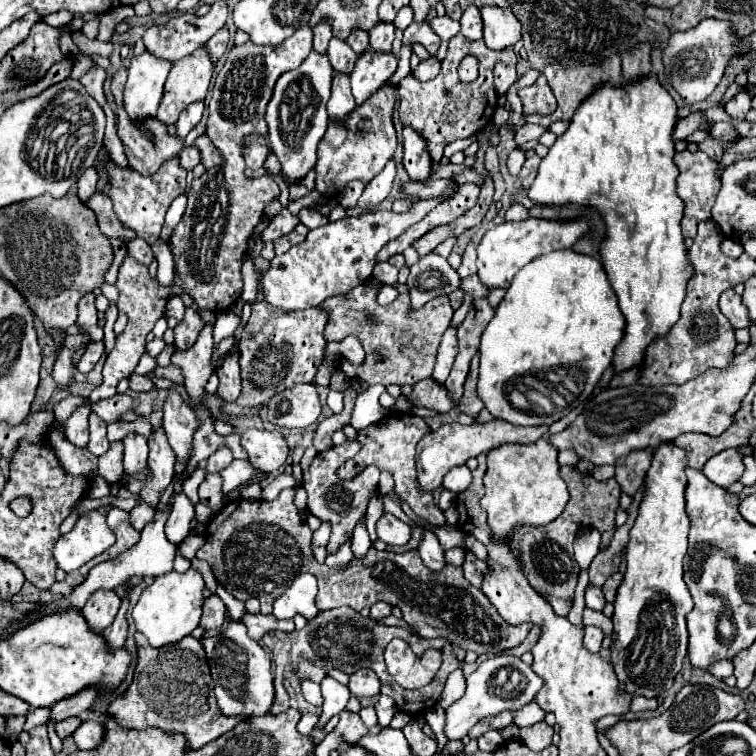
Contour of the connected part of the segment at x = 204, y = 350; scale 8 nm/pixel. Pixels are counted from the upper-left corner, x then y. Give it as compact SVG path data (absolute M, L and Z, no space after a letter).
M207 324L199 333L193 348L185 348L185 352L175 348L171 357L173 366L181 368L181 372L183 372L185 388L193 400L193 406L201 404L201 398L205 394L205 384L207 384L209 376L213 374L213 368L209 364L211 350L213 350L212 333L213 324Z

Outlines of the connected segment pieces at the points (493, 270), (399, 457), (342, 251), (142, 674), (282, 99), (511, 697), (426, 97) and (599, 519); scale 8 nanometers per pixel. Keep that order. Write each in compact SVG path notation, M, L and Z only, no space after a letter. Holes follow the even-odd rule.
M527 218L519 222L503 222L491 228L477 246L477 268L479 280L487 288L509 288L513 276L529 264L533 258L559 250L571 248L581 236L591 230L591 222L587 218L577 220L545 220L545 218Z
M391 412L387 414L389 418L383 418L363 430L357 432L357 442L361 444L361 452L357 456L353 456L349 462L345 462L337 474L341 478L353 478L357 476L365 466L377 466L379 470L387 470L391 472L393 480L395 480L395 494L409 504L409 508L423 520L435 524L435 526L443 526L445 524L445 516L443 512L433 504L433 492L421 492L419 484L417 484L417 462L415 462L415 446L417 442L431 432L429 424L425 422L425 418L413 416L413 414L399 414L399 412Z
M443 198L439 200L417 200L413 204L411 210L397 214L397 212L365 212L359 216L345 216L337 222L329 222L325 226L319 226L315 230L309 230L305 242L289 248L283 256L275 256L271 260L271 266L263 272L261 276L261 300L265 300L271 306L277 306L281 310L305 310L305 308L313 308L323 304L329 296L337 296L337 294L345 294L349 292L349 288L355 288L357 284L363 284L375 266L375 254L391 240L395 240L397 236L401 236L411 224L415 224L417 220L421 220L421 216L425 216L429 210L433 210Z
M137 632L135 642L137 642L137 666L133 682L125 694L117 696L109 704L109 714L115 716L121 726L135 730L159 726L167 732L181 732L185 734L189 748L199 750L207 742L229 732L237 722L245 718L245 716L223 716L219 712L205 650L197 638L185 636L175 644L167 644L163 648L151 648L147 638L141 632Z
M311 52L307 60L297 68L285 72L273 90L273 98L267 104L265 120L269 124L269 148L277 154L281 162L281 172L289 182L305 176L317 162L317 144L327 130L329 114L325 104L329 100L333 80L333 66L327 54Z
M493 656L489 660L485 660L469 678L467 678L467 690L465 694L447 708L447 724L445 724L445 734L449 740L463 740L467 736L467 732L481 722L483 718L489 716L497 716L505 710L515 712L519 708L523 708L525 704L533 702L537 692L543 688L543 680L541 676L537 676L533 672L533 668L529 664L525 664L521 658L517 656Z
M461 32L449 40L447 58L443 60L441 72L437 78L429 82L417 80L413 74L407 74L399 86L399 118L405 126L411 126L419 134L423 134L429 140L429 152L439 152L447 144L455 142L457 138L469 138L483 130L491 120L493 112L497 108L497 92L493 86L493 68L499 60L507 60L507 66L517 66L517 54L513 48L505 48L505 52L493 52L491 48L485 48L485 42L473 42L467 40ZM465 54L477 56L481 68L479 78L475 82L461 82L457 76L457 66Z
M561 466L561 476L567 482L571 500L565 506L563 514L547 526L519 526L513 532L513 548L515 552L521 554L525 574L531 582L531 586L545 596L555 596L555 598L567 598L575 592L577 586L577 576L581 568L577 568L577 562L573 560L573 540L577 532L583 528L594 527L601 533L614 530L615 512L621 498L621 488L615 478L609 478L605 482L597 482L589 474L581 474L575 466ZM587 516L587 522L583 522Z

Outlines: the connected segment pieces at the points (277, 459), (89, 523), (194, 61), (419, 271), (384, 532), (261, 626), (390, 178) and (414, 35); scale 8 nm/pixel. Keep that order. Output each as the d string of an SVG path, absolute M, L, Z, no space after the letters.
M249 428L247 432L241 434L241 438L243 438L241 440L243 448L249 452L251 464L265 472L275 472L277 468L281 468L291 454L285 436L277 430L269 432L269 430Z
M89 510L81 516L75 528L63 534L55 544L57 566L65 572L77 570L91 558L99 556L115 544L113 530L107 526L107 516L99 510Z
M201 46L197 52L177 60L165 82L165 94L157 110L157 118L165 124L173 124L185 106L195 100L203 100L207 96L213 70L215 62L211 60L207 46Z
M437 254L421 256L415 266L411 266L411 274L407 278L411 310L423 308L425 302L435 296L447 296L457 290L461 284L459 274L449 266L449 262Z
M383 512L383 516L377 520L377 536L391 546L403 546L411 538L411 528L393 514Z
M245 612L241 620L237 620L241 624L247 626L247 632L253 640L259 640L263 632L269 632L269 630L285 630L285 632L293 632L295 630L295 624L293 620L279 620L275 618L273 614L249 614Z
M389 160L389 164L385 166L385 170L375 176L363 190L361 198L359 198L359 206L363 210L373 210L377 208L391 192L393 188L393 182L395 182L395 174L397 174L397 166L395 166L395 160Z
M427 20L421 22L421 24L413 22L411 26L407 26L403 30L403 44L411 46L415 42L421 42L431 55L436 55L439 44L441 44L441 40L437 40L437 34L431 30Z

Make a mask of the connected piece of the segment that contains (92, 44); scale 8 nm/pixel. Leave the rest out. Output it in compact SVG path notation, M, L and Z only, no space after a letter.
M81 30L73 32L71 37L75 45L79 48L79 51L88 56L99 55L101 57L109 58L114 49L112 43L88 39Z

